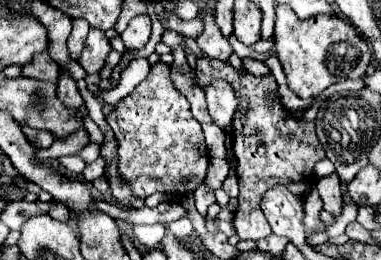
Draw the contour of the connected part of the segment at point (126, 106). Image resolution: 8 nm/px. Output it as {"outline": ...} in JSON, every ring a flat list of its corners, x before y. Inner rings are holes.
{"outline":[[163,62,151,66,149,76,107,116,107,124,119,144,119,174,131,184,133,196,137,198,147,198,155,192,193,192,207,174,209,154,201,124,193,120,185,96,173,88,169,70,171,68]]}

